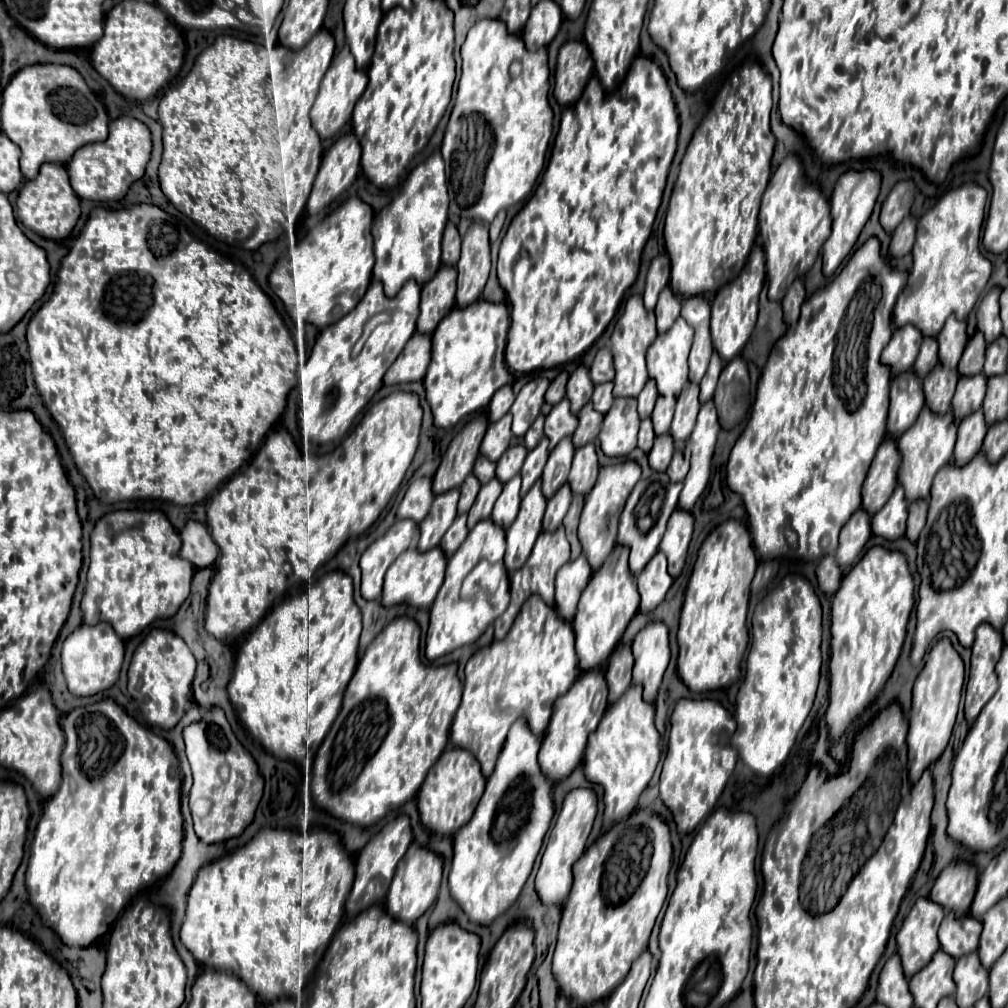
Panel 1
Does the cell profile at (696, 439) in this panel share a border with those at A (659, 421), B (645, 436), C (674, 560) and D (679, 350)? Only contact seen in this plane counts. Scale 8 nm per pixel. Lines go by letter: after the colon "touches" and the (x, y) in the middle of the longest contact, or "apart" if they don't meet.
A: apart
B: apart
C: touches (684, 510)
D: apart

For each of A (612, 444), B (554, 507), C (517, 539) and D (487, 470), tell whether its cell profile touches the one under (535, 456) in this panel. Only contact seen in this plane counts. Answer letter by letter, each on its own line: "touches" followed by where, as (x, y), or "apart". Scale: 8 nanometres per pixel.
A: apart
B: apart
C: touches (530, 487)
D: apart

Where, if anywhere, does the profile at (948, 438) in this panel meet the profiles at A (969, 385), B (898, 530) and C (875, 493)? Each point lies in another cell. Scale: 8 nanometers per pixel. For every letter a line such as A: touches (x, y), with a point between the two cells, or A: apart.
A: touches (954, 417)
B: touches (903, 493)
C: touches (899, 463)

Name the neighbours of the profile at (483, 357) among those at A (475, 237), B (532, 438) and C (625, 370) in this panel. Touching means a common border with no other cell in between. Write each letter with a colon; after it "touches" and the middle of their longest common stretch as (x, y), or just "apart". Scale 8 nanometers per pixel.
A: touches (468, 305)
B: apart
C: apart

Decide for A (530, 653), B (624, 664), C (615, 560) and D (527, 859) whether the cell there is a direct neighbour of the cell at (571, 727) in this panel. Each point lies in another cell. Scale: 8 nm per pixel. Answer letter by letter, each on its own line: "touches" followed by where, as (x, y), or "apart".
A: touches (554, 702)
B: touches (607, 686)
C: touches (591, 670)
D: touches (539, 765)

